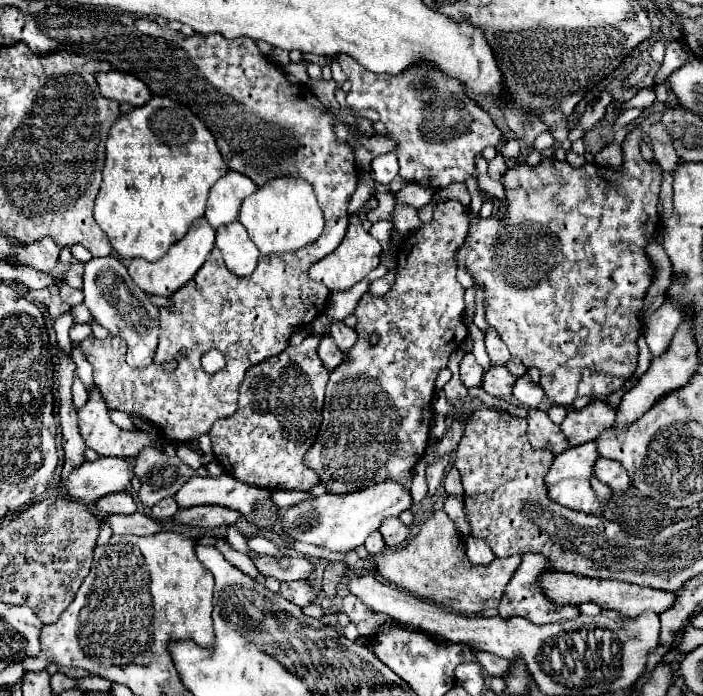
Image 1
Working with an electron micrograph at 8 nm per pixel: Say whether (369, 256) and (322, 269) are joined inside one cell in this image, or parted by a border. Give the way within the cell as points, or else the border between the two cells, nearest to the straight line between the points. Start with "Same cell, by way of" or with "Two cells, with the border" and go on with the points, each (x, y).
Same cell, by way of (356, 264)

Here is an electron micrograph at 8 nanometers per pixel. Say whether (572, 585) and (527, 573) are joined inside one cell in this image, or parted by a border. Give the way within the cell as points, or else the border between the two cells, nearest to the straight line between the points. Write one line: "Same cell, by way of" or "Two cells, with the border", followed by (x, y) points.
Two cells, with the border (546, 570), (538, 575), (536, 581), (536, 585), (542, 588), (545, 598), (557, 606), (566, 606), (567, 604), (578, 605)

